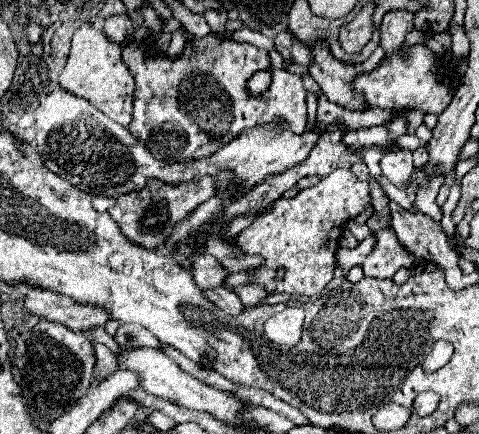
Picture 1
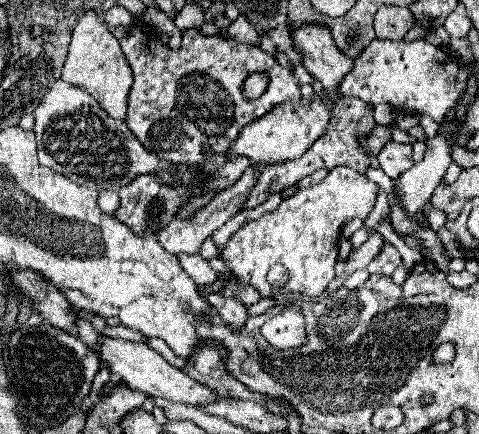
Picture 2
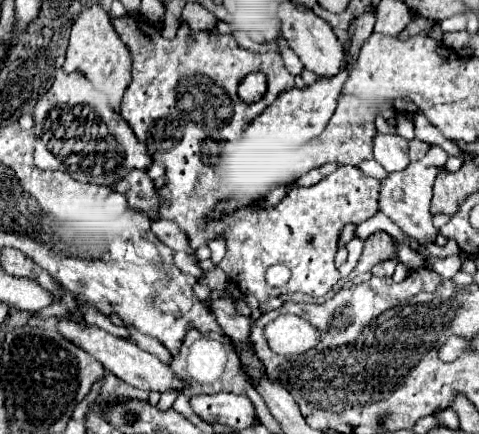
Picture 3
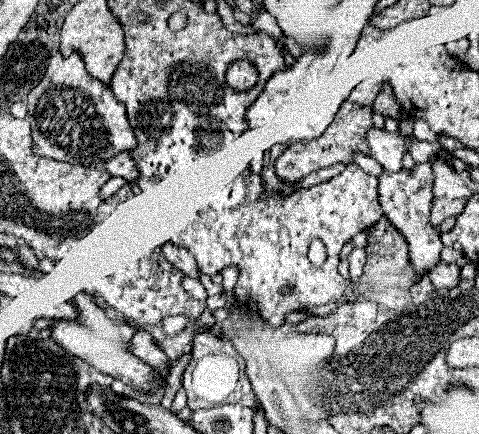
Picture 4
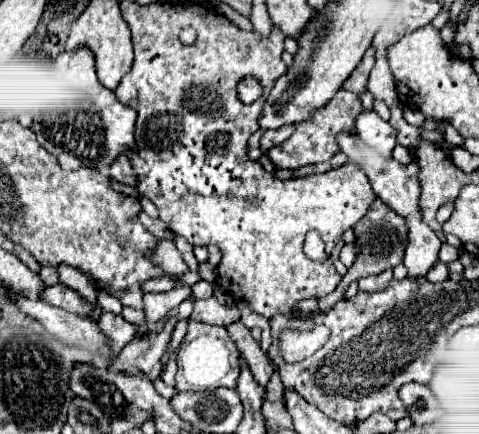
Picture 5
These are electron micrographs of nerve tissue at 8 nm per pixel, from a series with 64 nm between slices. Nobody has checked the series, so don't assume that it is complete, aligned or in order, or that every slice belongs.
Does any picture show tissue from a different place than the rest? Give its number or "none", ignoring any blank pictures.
none

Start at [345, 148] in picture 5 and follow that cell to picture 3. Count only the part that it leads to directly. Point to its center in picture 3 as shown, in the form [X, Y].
[372, 168]

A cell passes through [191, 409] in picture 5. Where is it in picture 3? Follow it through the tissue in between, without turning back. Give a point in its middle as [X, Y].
[235, 412]

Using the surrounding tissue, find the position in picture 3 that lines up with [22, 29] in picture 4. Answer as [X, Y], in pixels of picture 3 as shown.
[27, 37]

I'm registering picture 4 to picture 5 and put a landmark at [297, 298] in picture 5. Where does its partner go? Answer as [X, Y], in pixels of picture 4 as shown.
[304, 309]

